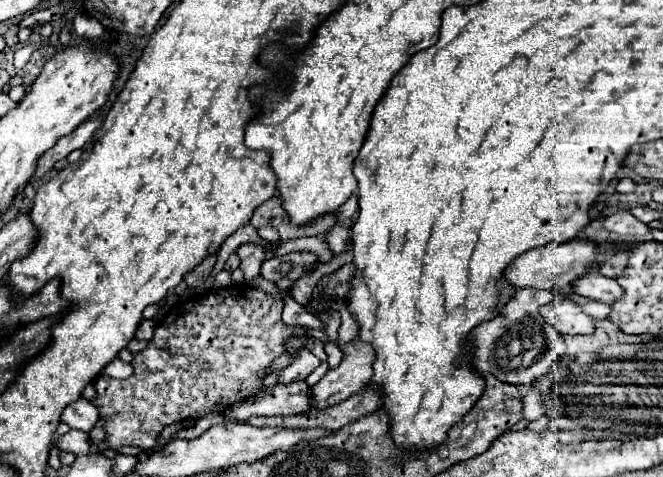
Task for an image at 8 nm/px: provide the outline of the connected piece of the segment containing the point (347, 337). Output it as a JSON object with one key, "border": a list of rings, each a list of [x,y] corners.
{"border":[[[344,304],[342,308],[339,308],[339,313],[341,316],[341,326],[338,330],[338,346],[342,346],[358,336],[358,322],[352,318],[350,312],[348,312],[347,305]]]}

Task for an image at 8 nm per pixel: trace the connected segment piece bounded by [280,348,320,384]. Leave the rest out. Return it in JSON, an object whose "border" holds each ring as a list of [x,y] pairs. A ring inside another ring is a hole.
{"border":[[[300,348],[296,352],[296,360],[286,370],[282,370],[280,382],[290,384],[290,382],[296,382],[296,380],[304,380],[318,364],[320,364],[320,360],[308,348]]]}

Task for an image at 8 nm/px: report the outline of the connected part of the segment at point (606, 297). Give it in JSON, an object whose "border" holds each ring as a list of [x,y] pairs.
{"border":[[[588,272],[586,276],[580,276],[576,282],[572,282],[572,286],[576,294],[606,304],[614,304],[616,300],[620,300],[620,296],[624,296],[620,284],[614,278],[602,276],[600,272]]]}

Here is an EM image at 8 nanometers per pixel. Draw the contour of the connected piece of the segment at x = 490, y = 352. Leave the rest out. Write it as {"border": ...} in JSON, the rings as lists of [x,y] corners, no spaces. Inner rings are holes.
{"border":[[[522,288],[514,298],[502,308],[500,316],[476,326],[472,332],[472,366],[482,374],[492,374],[508,384],[532,384],[540,376],[548,374],[554,362],[566,354],[566,344],[556,328],[548,326],[538,316],[540,306],[554,298],[554,290]]]}

